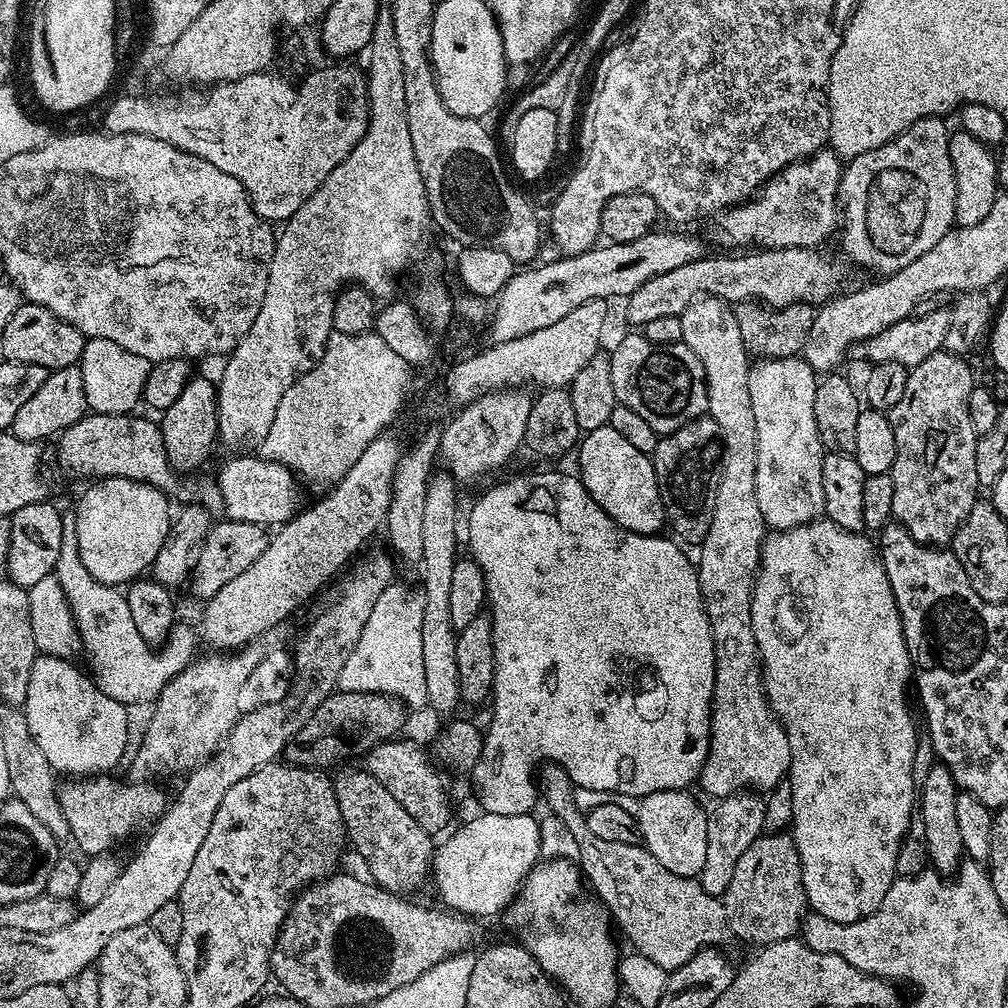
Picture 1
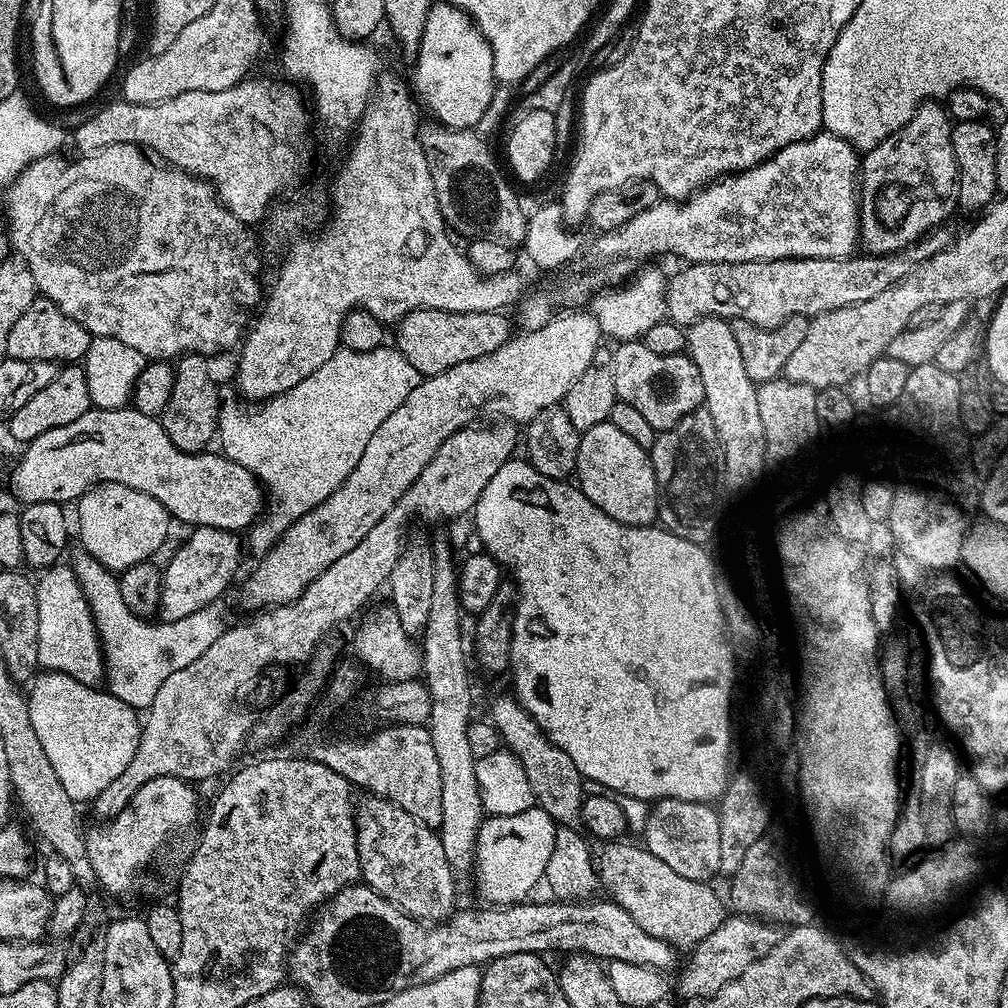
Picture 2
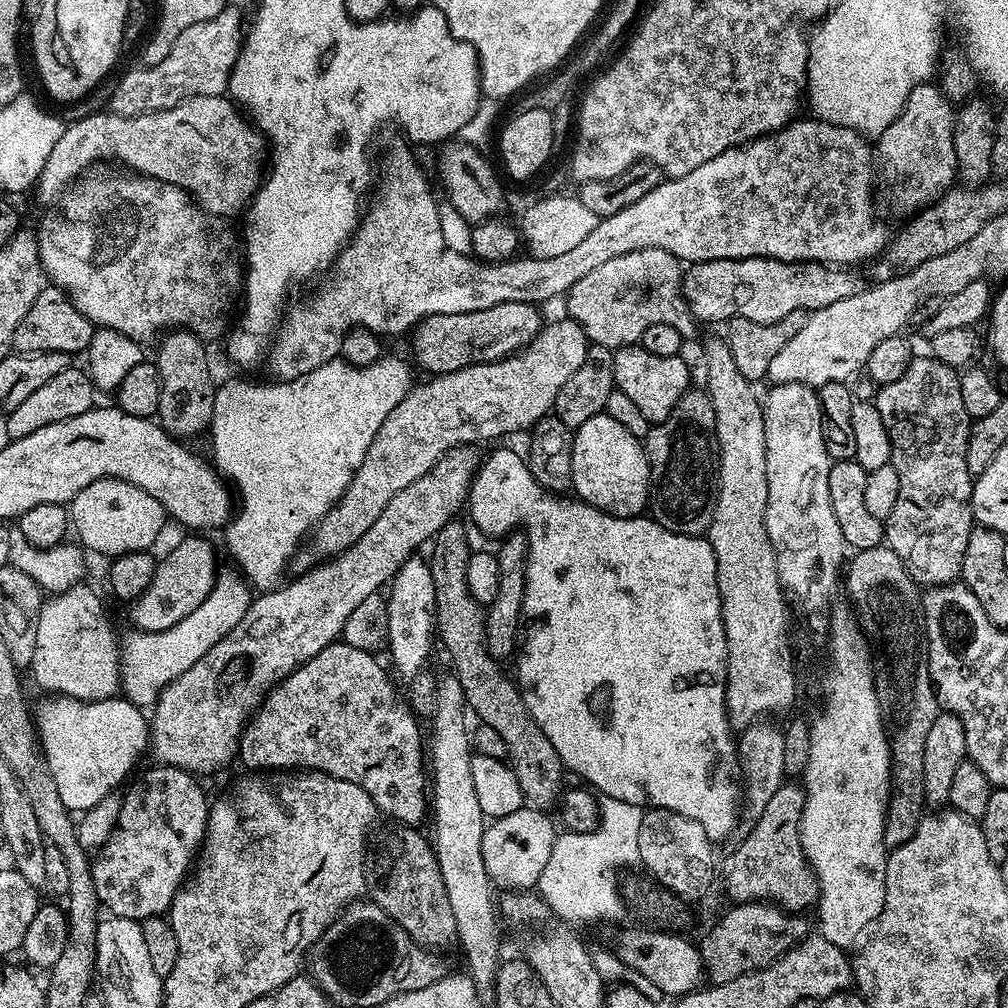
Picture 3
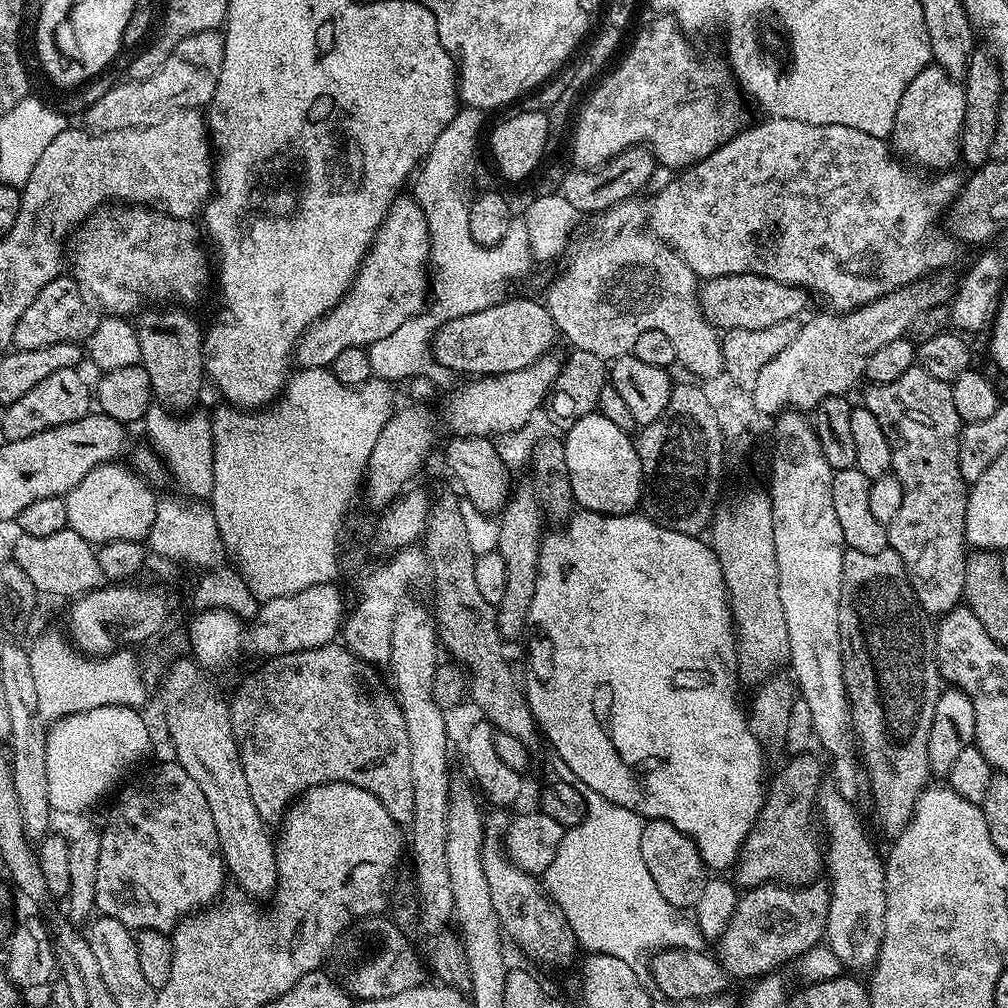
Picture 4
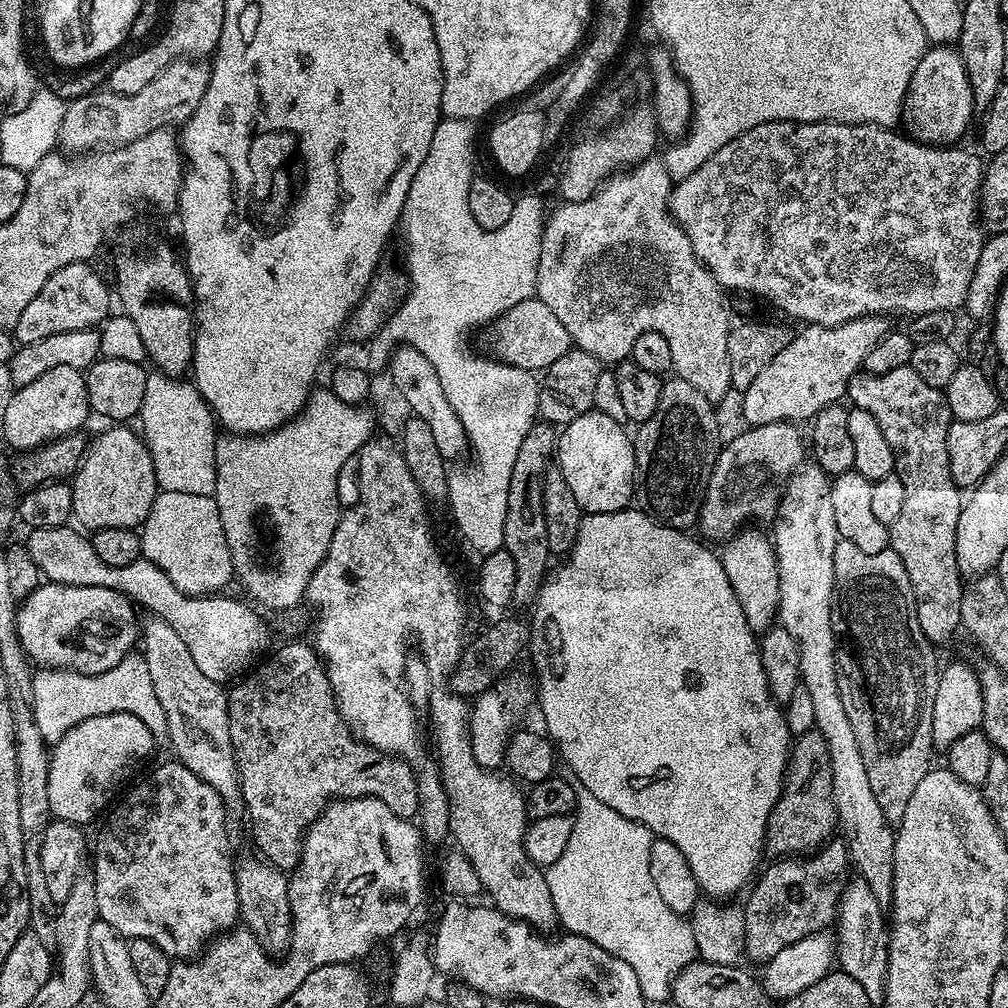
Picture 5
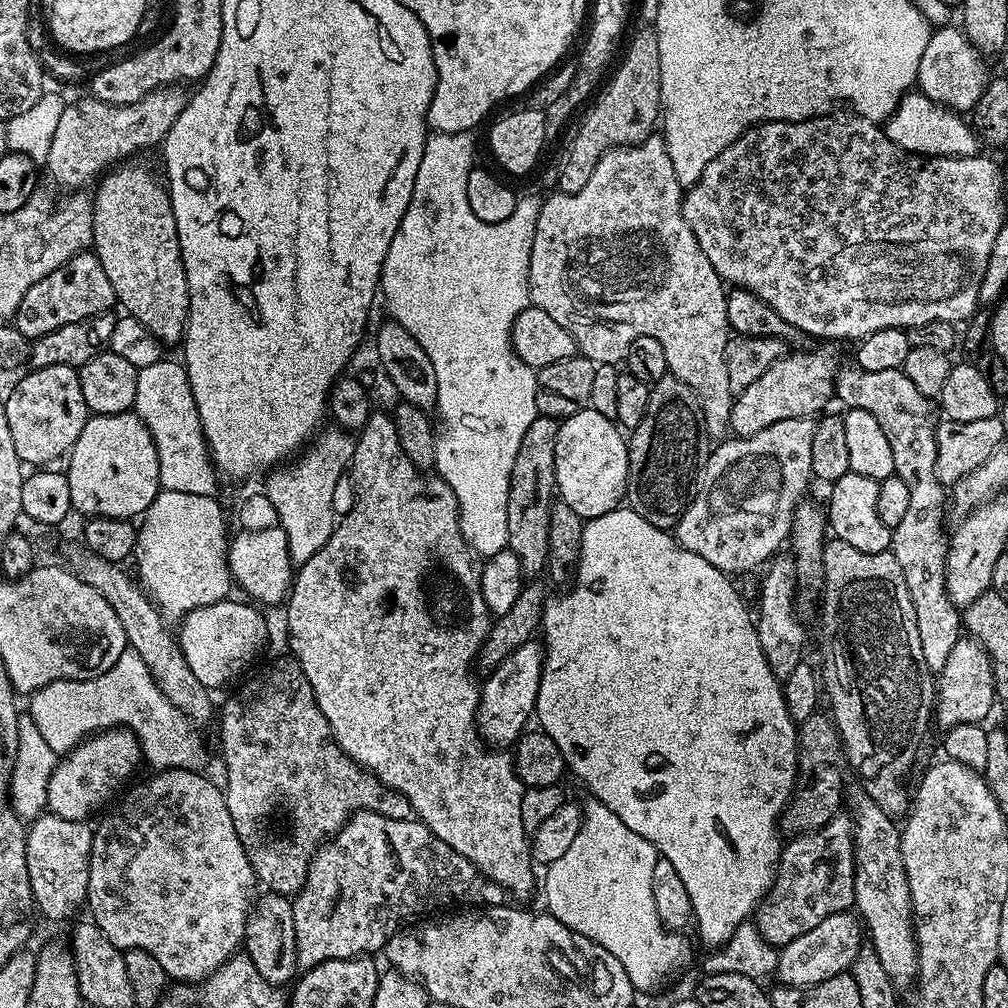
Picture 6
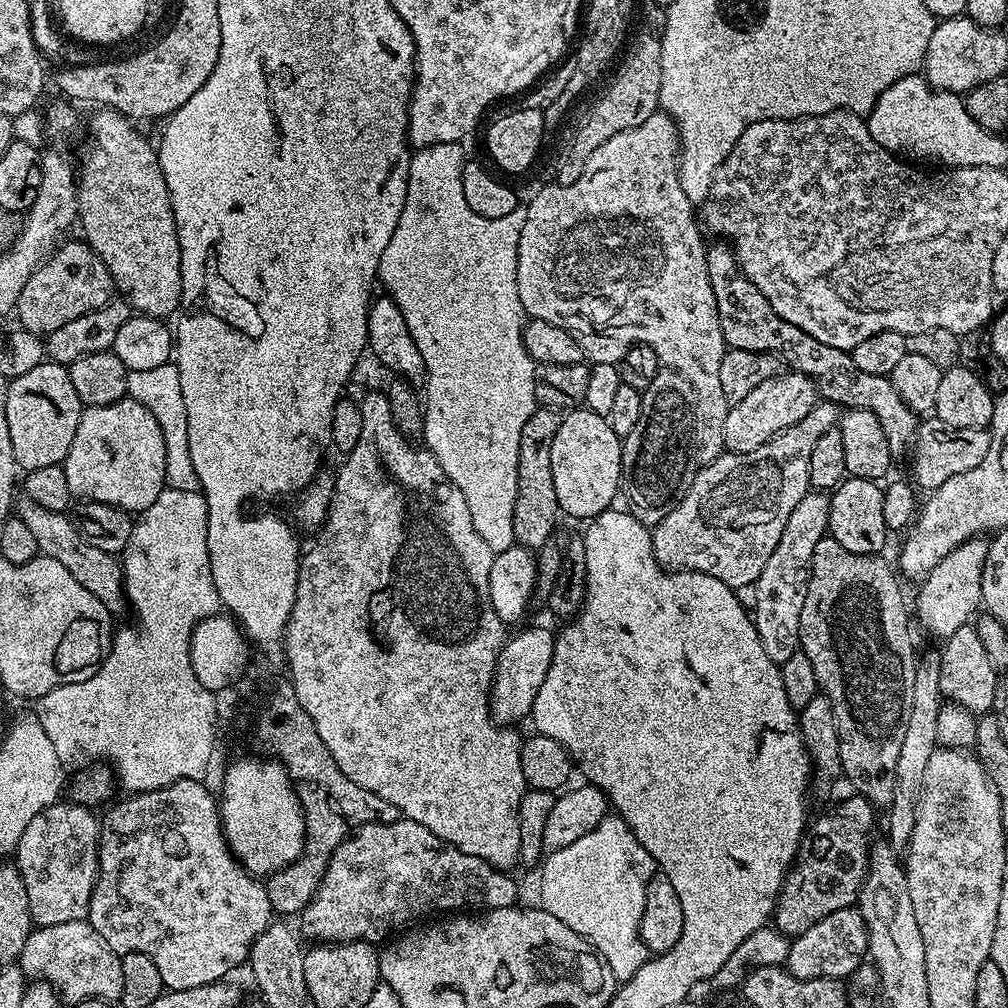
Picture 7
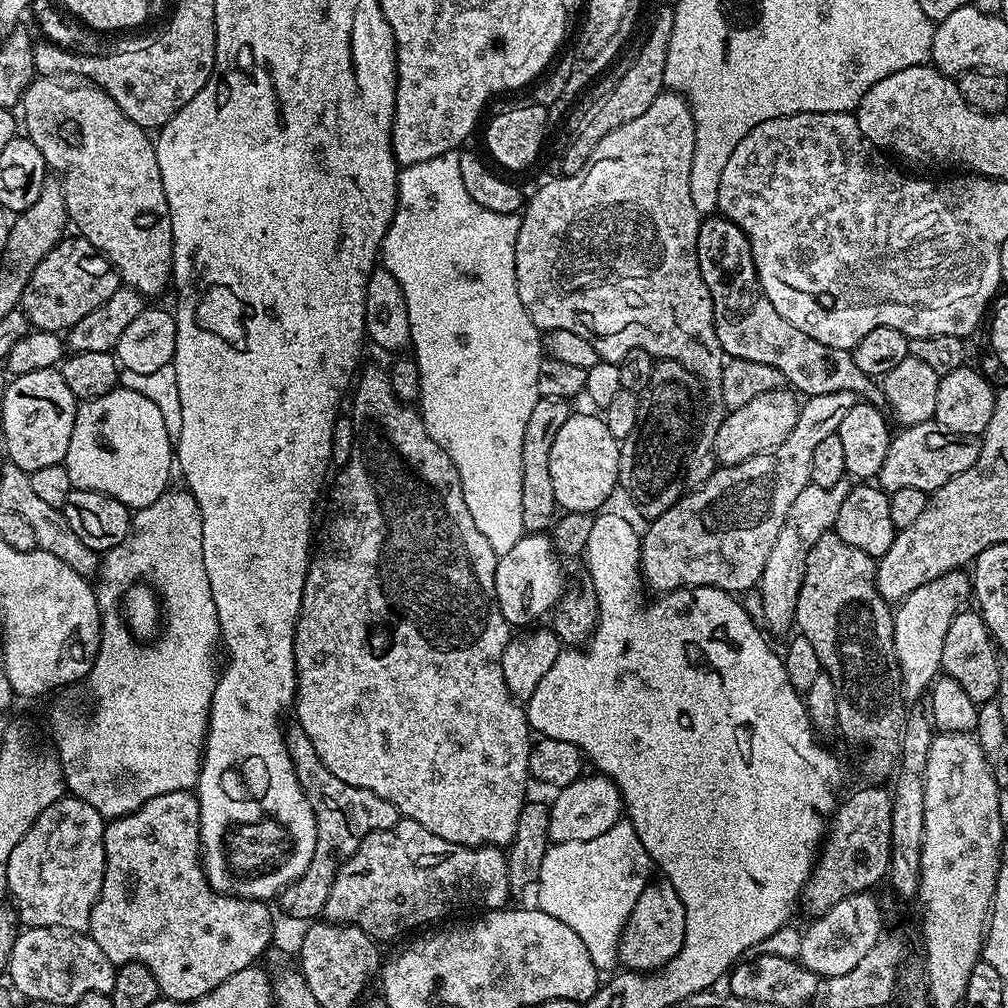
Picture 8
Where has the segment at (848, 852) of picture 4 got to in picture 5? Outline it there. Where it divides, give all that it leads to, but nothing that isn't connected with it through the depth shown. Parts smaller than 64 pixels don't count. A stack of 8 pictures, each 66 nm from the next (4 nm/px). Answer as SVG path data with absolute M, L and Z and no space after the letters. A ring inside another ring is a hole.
M859 878L849 879L840 896L840 908L834 921L834 936L836 939L836 955L839 971L850 974L862 990L866 990L866 998L874 1006L884 1003L886 990L886 970L888 969L888 933L886 914L878 898L870 894L870 886Z

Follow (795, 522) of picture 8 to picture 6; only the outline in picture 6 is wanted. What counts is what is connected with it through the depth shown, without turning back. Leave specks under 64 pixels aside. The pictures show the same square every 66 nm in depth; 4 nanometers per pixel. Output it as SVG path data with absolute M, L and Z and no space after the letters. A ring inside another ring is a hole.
M780 554L767 565L768 573L760 584L760 605L754 608L754 619L758 630L758 642L762 642L762 654L770 662L770 670L783 678L805 659L804 628L796 617L796 562L791 555Z

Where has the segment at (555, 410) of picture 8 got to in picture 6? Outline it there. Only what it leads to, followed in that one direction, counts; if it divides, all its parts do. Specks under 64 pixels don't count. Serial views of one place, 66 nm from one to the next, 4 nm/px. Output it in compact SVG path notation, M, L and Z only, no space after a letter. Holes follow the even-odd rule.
M536 415L526 434L522 434L522 446L518 446L518 458L514 458L506 506L507 548L520 560L520 569L528 578L539 577L548 567L550 518L556 487L554 442L558 438L559 429L560 421L549 416Z

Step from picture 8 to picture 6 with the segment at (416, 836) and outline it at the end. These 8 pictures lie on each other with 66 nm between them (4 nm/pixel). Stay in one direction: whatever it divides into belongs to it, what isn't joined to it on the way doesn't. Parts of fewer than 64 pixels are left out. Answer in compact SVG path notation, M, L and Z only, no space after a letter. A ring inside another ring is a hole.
M355 812L337 830L335 836L325 840L317 848L316 855L313 856L308 867L302 890L297 892L292 900L294 930L296 931L296 963L301 969L307 970L327 960L364 958L369 954L379 953L384 945L388 943L388 939L401 931L402 925L400 923L407 916L414 915L415 912L432 912L435 908L446 907L447 904L460 904L456 906L500 906L505 903L504 896L506 897L506 889L501 884L495 884L493 880L487 880L469 860L462 858L462 854L458 854L458 850L446 846L446 842L438 839L426 825L420 823L419 819L395 820L394 818L386 818L377 812Z

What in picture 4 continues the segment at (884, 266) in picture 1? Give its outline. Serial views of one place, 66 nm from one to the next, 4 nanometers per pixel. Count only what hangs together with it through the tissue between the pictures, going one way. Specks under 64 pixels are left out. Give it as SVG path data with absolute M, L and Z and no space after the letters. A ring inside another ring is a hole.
M929 66L914 74L914 82L906 86L898 114L890 133L890 144L909 165L925 164L928 170L948 170L960 160L960 135L964 129L966 98L964 86L948 76L946 70Z

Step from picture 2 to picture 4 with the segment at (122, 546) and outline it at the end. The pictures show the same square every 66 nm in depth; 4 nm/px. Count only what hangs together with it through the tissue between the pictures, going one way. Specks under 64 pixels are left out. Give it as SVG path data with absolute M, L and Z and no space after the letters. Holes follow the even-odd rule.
M109 462L90 470L74 490L66 497L66 518L68 528L76 531L93 546L99 546L115 540L144 540L156 517L158 496L152 493L153 485L145 477L137 474L127 463Z

